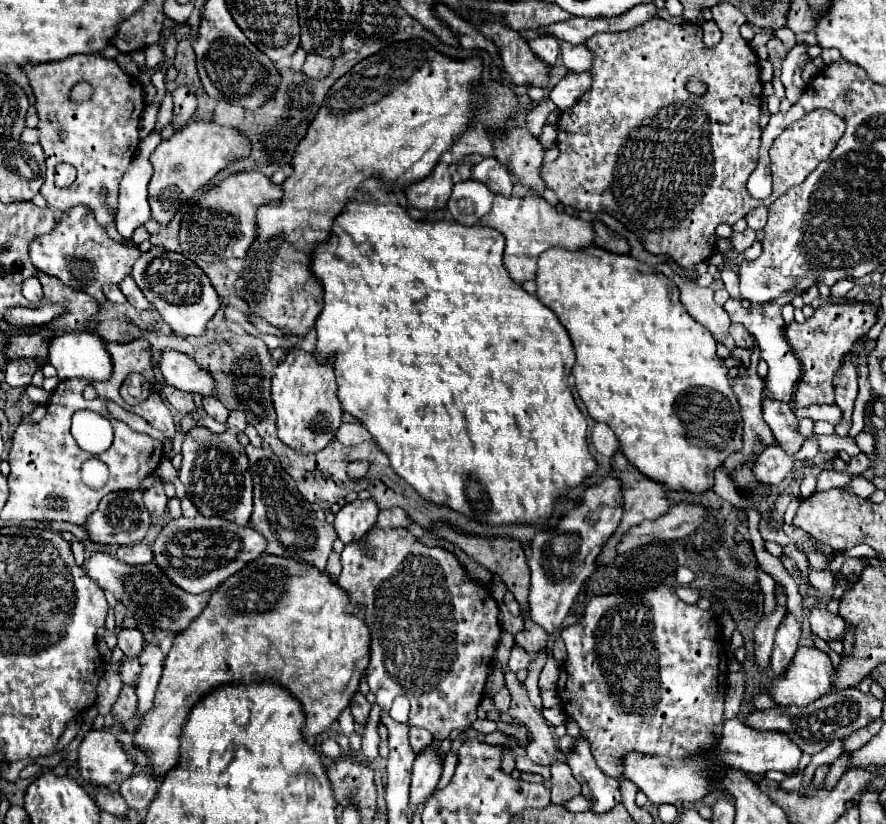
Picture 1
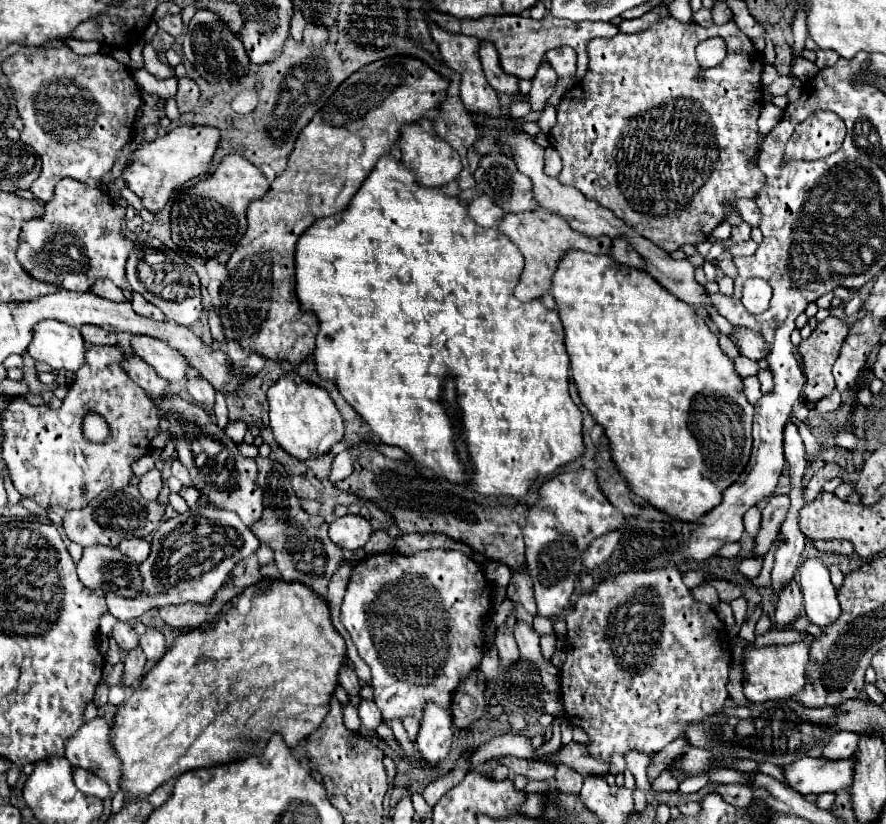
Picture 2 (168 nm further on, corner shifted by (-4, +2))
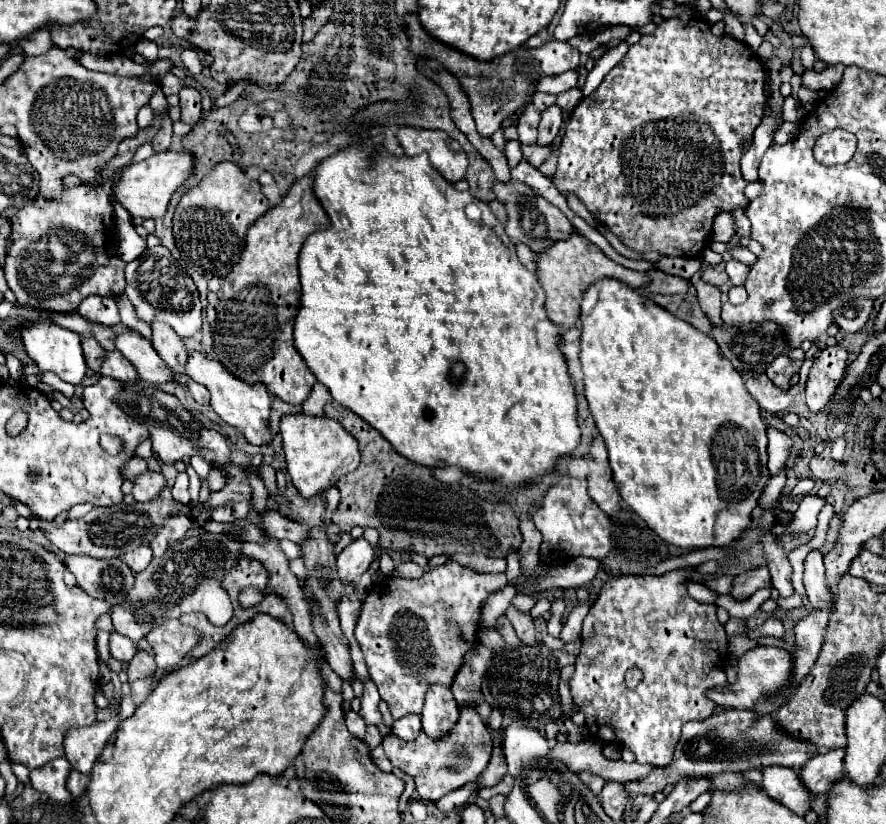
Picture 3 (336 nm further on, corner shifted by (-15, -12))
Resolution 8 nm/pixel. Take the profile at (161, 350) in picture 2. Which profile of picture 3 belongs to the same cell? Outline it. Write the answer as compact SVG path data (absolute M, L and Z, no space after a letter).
M122 331L114 337L114 345L132 363L132 367L136 369L138 377L144 383L152 387L154 385L160 387L172 381L172 373L168 371L168 367L164 367L164 361L160 359L160 355L156 355L156 349L152 347L152 343L144 339L140 333Z

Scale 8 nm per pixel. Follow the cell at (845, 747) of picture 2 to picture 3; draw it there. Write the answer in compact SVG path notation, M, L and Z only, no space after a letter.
M832 749L832 751L810 757L802 765L798 777L810 795L826 795L836 779L846 777L844 775L844 749Z

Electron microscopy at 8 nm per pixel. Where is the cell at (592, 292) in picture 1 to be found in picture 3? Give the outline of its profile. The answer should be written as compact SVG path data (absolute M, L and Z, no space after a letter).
M602 279L596 281L582 299L582 313L580 313L580 325L582 325L582 339L580 339L580 363L584 371L584 395L588 399L592 417L596 421L596 427L600 435L606 441L608 447L608 461L614 473L614 483L620 493L620 497L632 507L632 511L666 543L682 549L706 549L706 547L730 547L738 539L742 539L742 533L752 523L752 511L758 507L760 495L766 487L766 481L770 477L766 461L766 425L762 421L762 413L758 407L758 401L746 391L744 381L740 373L720 355L720 349L716 341L710 335L700 333L690 323L678 319L676 315L668 313L666 309L658 307L650 299L638 295L628 285L616 281L616 279Z

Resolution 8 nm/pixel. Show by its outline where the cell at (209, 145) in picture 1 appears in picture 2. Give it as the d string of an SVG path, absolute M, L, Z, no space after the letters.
M209 125L175 127L167 135L155 139L153 143L137 147L135 161L129 167L125 167L123 179L127 187L143 199L147 211L159 213L179 185L197 179L209 171L219 141L221 141L221 131L217 127L209 127Z

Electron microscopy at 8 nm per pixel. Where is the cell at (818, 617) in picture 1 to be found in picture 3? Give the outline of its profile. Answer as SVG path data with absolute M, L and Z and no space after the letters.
M812 549L804 559L804 589L812 607L828 607L832 595L824 587L824 563L822 553Z

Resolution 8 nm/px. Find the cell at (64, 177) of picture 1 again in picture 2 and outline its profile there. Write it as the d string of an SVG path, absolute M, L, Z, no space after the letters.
M65 177L57 183L55 197L45 207L45 217L23 225L17 257L27 273L61 289L91 291L97 279L111 279L119 289L129 289L125 265L135 241L123 237L123 217L125 209L113 205L109 193Z

